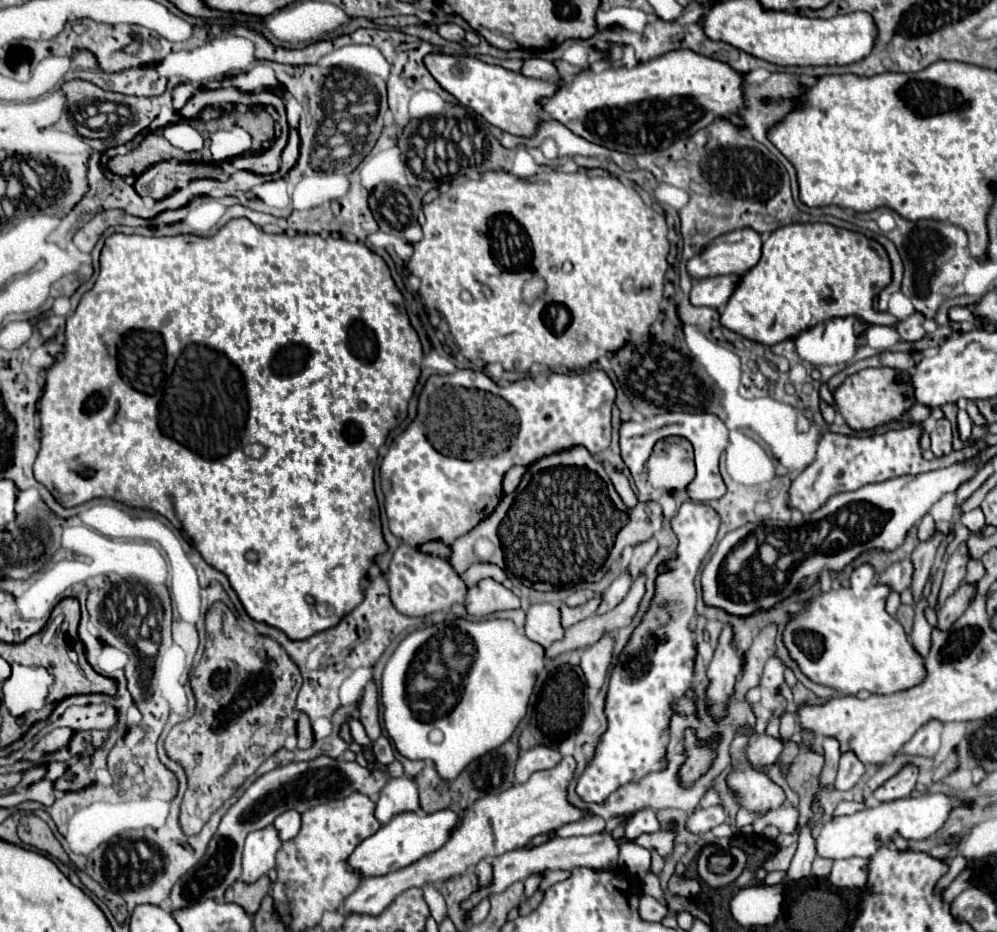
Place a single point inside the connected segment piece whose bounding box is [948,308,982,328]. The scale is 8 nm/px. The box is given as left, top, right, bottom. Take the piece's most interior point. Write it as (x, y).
(956, 314)

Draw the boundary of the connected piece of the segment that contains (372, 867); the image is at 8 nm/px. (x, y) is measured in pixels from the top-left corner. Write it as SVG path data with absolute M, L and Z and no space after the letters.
M450 808L436 810L432 814L418 814L418 812L402 812L394 816L386 826L382 826L374 836L366 838L348 858L350 866L362 876L382 876L400 868L410 866L412 862L420 860L422 856L438 850L448 842L452 832L460 826L462 818L460 812L454 812Z

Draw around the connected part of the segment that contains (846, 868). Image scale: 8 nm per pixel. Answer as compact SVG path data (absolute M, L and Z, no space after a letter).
M852 856L844 860L836 860L828 880L838 888L862 888L866 884L868 858Z

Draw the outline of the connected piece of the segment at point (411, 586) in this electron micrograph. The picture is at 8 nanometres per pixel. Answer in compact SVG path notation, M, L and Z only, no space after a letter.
M400 544L390 562L388 586L394 608L404 616L426 616L432 612L446 612L452 604L462 604L466 596L464 580L454 572L454 568L446 560L424 554L408 544Z

